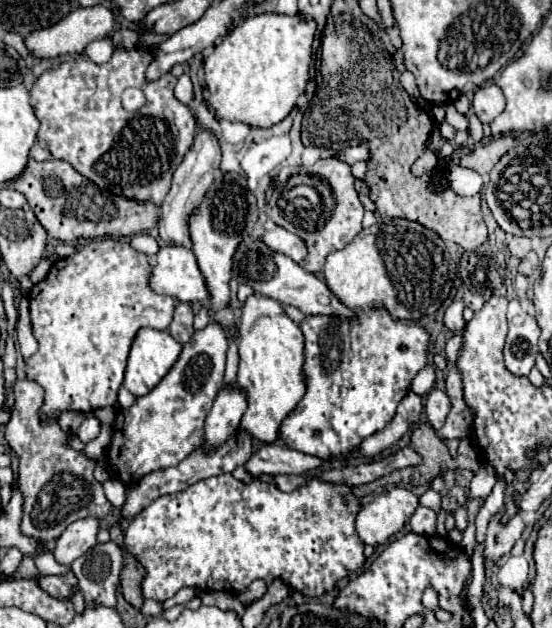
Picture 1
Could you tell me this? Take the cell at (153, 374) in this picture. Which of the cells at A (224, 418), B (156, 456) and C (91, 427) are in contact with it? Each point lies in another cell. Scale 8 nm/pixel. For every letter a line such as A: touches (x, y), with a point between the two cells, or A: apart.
A: apart
B: touches (163, 376)
C: apart

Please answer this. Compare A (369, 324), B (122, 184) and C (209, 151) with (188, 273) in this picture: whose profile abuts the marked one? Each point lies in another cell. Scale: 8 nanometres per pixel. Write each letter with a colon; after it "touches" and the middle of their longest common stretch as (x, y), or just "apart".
A: apart
B: apart
C: touches (177, 244)

